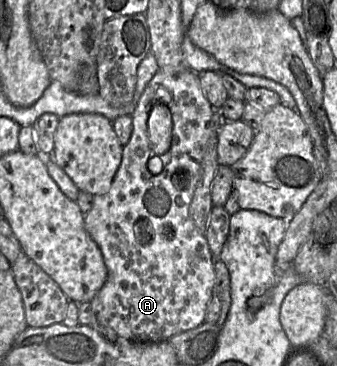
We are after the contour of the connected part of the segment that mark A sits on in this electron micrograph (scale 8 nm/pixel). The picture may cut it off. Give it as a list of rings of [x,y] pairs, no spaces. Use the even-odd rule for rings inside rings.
[[[160,69],[145,87],[139,101],[132,114],[132,133],[128,143],[123,146],[122,159],[119,168],[113,178],[110,189],[106,193],[94,195],[93,206],[90,211],[85,214],[84,225],[85,229],[100,248],[108,275],[105,284],[90,301],[91,305],[91,322],[90,326],[94,328],[106,341],[116,342],[119,340],[129,342],[161,342],[168,341],[171,337],[195,329],[205,323],[205,314],[207,304],[213,294],[213,285],[215,282],[214,261],[220,259],[220,254],[223,245],[228,237],[230,229],[230,215],[222,206],[213,206],[210,212],[209,224],[204,233],[195,226],[190,215],[190,203],[192,201],[195,188],[197,186],[202,159],[205,153],[205,145],[211,136],[214,136],[218,124],[218,117],[215,114],[215,109],[206,99],[201,87],[200,79],[197,73],[190,69],[182,71],[165,71]],[[157,103],[165,104],[172,116],[172,141],[170,149],[162,154],[155,154],[149,144],[147,121],[149,114]]]

